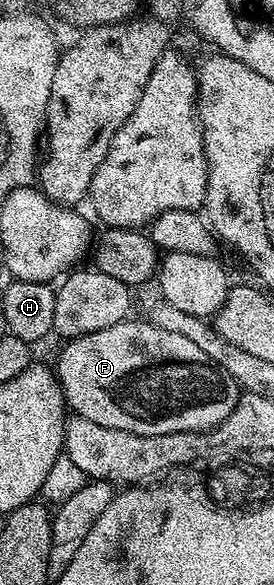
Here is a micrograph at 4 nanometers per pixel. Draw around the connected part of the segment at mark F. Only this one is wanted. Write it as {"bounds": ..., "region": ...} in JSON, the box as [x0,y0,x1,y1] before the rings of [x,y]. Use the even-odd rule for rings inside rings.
{"bounds":[54,318,242,436],"region":[[[129,318],[120,324],[106,326],[106,330],[94,330],[94,334],[73,336],[65,344],[68,345],[57,354],[56,364],[54,363],[56,381],[60,383],[60,389],[64,391],[65,405],[75,415],[86,418],[90,422],[98,422],[98,426],[110,426],[114,430],[126,430],[143,436],[161,436],[162,434],[178,434],[179,432],[208,432],[228,417],[230,410],[234,410],[234,406],[240,401],[242,395],[242,389],[236,383],[236,379],[222,371],[213,360],[206,358],[206,354],[202,354],[202,350],[198,350],[198,346],[194,346],[194,342],[190,342],[190,338],[186,338],[180,332],[162,330],[151,322],[143,324],[140,320]]]}

